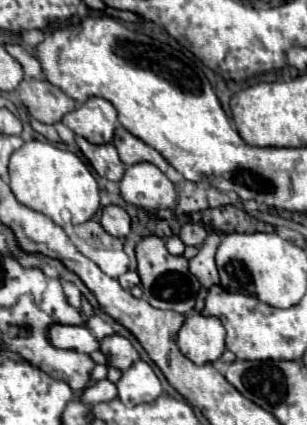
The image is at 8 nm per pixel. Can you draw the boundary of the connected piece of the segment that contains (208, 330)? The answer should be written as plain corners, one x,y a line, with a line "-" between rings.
188,314
182,328
178,330
176,344
180,352
194,364
216,362
224,352
226,330
214,316

